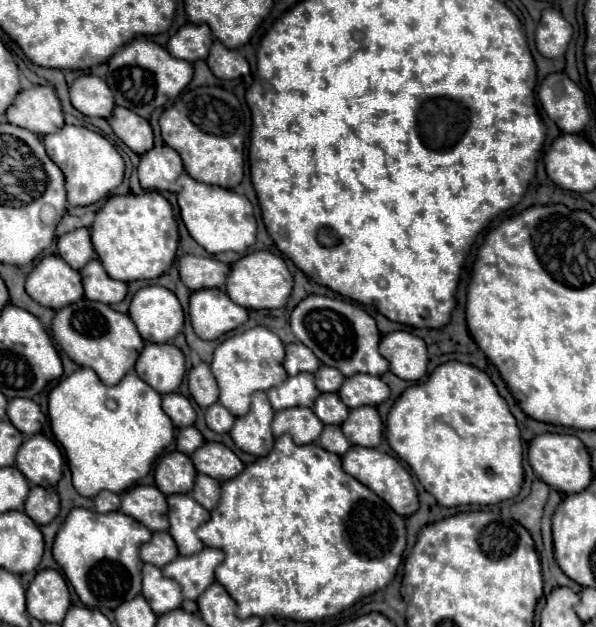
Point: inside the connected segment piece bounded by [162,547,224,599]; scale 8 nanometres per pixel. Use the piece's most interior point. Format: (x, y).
(193, 574)

